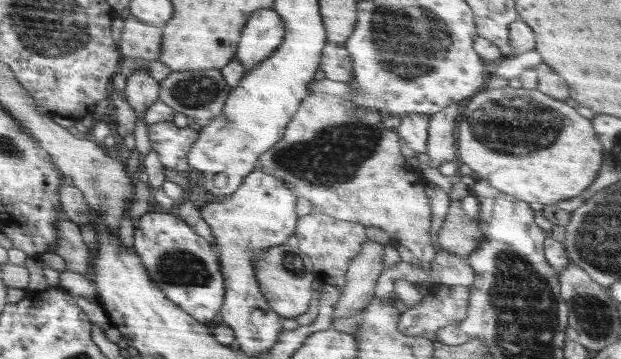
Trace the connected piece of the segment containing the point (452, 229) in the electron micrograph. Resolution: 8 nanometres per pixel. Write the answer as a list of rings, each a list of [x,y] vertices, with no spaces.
[[[461,181],[453,184],[449,194],[450,205],[441,229],[439,246],[456,256],[468,257],[484,240],[479,221],[469,217],[461,209],[461,200],[469,195],[469,189]]]

